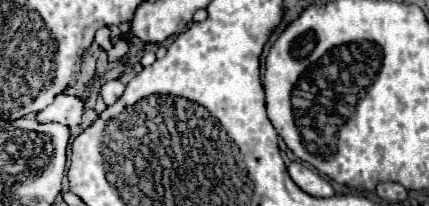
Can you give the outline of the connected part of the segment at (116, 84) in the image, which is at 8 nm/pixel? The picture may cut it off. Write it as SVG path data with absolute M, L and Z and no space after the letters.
M110 80L110 82L106 82L102 88L100 88L100 96L104 98L104 102L110 106L110 104L114 104L120 96L122 96L122 92L124 92L124 84L120 82L120 80Z

